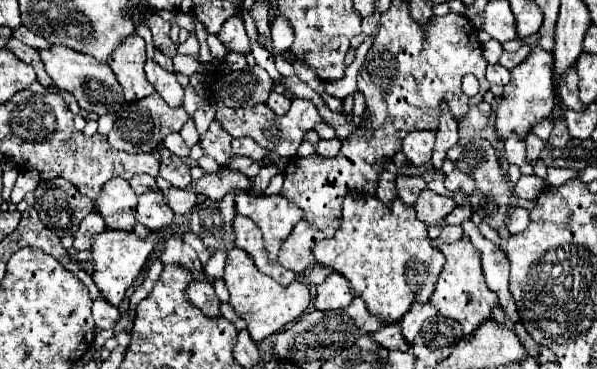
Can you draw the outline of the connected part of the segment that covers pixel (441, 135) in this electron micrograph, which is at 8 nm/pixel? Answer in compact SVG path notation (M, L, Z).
M442 105L442 113L440 113L440 127L436 133L436 143L434 143L434 151L432 151L432 169L440 171L444 159L446 159L446 151L450 147L454 147L458 143L458 121L448 113L448 105Z

